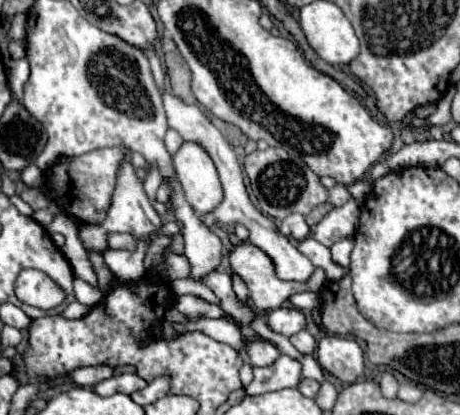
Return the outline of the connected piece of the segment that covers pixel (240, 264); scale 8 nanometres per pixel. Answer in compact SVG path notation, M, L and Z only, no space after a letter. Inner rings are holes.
M243 242L241 246L235 246L231 252L229 252L229 264L231 264L231 270L233 274L241 276L241 280L247 284L249 292L251 292L251 300L255 304L257 310L265 312L265 310L275 310L279 308L285 300L289 300L289 296L297 294L299 292L313 291L317 292L321 289L321 286L325 284L325 272L321 268L316 268L312 279L309 279L305 283L300 282L285 282L285 280L279 280L275 276L275 268L273 268L273 262L269 260L269 256L265 252L261 252L257 246L249 244L249 242Z

